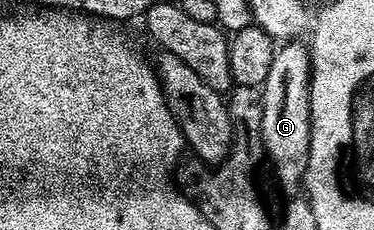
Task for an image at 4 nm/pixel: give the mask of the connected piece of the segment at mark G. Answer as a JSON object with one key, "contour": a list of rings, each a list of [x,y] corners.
{"contour":[[[297,40],[286,41],[282,46],[285,47],[274,53],[271,72],[267,72],[267,80],[260,87],[261,143],[280,186],[291,190],[304,181],[310,160],[309,52]]]}

